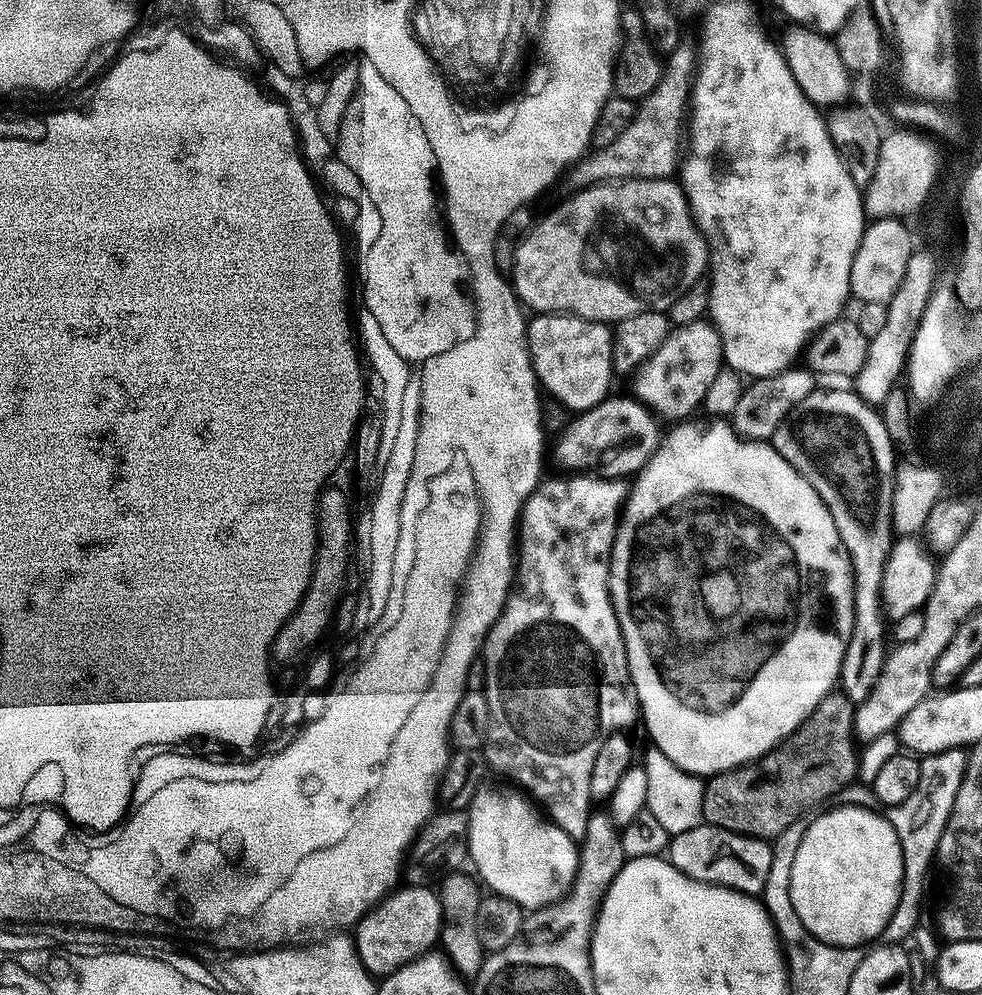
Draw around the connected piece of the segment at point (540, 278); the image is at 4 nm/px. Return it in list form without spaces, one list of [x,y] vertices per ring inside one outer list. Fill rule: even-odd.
[[[675,179],[667,180],[618,180],[615,182],[601,182],[591,186],[581,187],[565,204],[557,206],[553,212],[548,212],[532,229],[528,236],[520,240],[516,253],[512,256],[512,276],[510,272],[510,283],[516,293],[517,300],[525,309],[533,313],[541,312],[563,312],[570,316],[586,318],[599,324],[609,326],[630,318],[632,315],[643,314],[647,311],[654,311],[659,314],[667,313],[668,307],[674,303],[686,290],[694,286],[694,282],[705,275],[709,267],[708,262],[708,241],[703,232],[694,222],[692,211],[688,200],[684,196],[683,187]]]

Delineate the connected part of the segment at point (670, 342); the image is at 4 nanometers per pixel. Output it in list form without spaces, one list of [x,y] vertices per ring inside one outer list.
[[[707,319],[695,320],[689,324],[677,324],[667,333],[665,340],[650,357],[644,361],[634,373],[636,380],[635,399],[639,400],[649,412],[657,417],[672,420],[671,422],[684,422],[695,408],[699,409],[706,398],[706,390],[710,390],[710,382],[718,378],[724,364],[724,347],[715,324]]]

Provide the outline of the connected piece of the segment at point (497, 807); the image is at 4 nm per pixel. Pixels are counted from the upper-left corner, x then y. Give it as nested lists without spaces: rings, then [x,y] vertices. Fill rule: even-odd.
[[[481,786],[474,794],[471,804],[466,809],[468,855],[471,863],[476,863],[475,875],[485,885],[488,883],[492,887],[489,889],[495,895],[505,896],[507,900],[513,900],[525,910],[547,908],[554,900],[552,880],[571,881],[576,875],[576,867],[580,865],[578,844],[577,841],[571,840],[557,824],[541,815],[537,805],[523,791],[512,788]]]

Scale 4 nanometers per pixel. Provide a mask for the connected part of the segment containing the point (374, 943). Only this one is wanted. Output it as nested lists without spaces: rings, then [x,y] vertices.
[[[400,886],[388,893],[354,929],[356,957],[373,978],[397,972],[419,956],[429,955],[437,947],[444,915],[439,895],[431,887]]]

